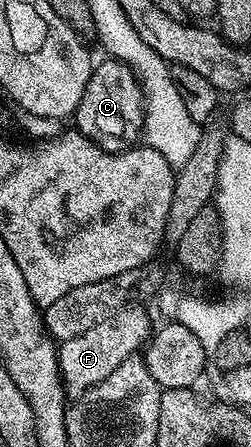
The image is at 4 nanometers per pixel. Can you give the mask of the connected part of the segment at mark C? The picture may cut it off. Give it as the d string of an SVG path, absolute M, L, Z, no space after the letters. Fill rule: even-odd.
M102 58L93 65L84 98L80 98L72 123L100 150L125 152L139 139L142 124L146 121L146 105L142 98L142 86L127 64L113 58Z

